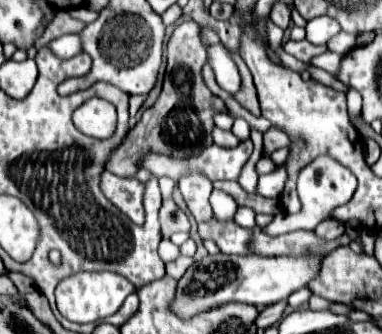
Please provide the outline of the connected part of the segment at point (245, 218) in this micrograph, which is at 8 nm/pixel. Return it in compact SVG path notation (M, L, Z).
M238 207L238 211L236 211L236 217L234 217L234 221L238 223L238 225L242 225L242 227L248 227L248 229L254 229L254 211L252 209L248 209L248 207Z

